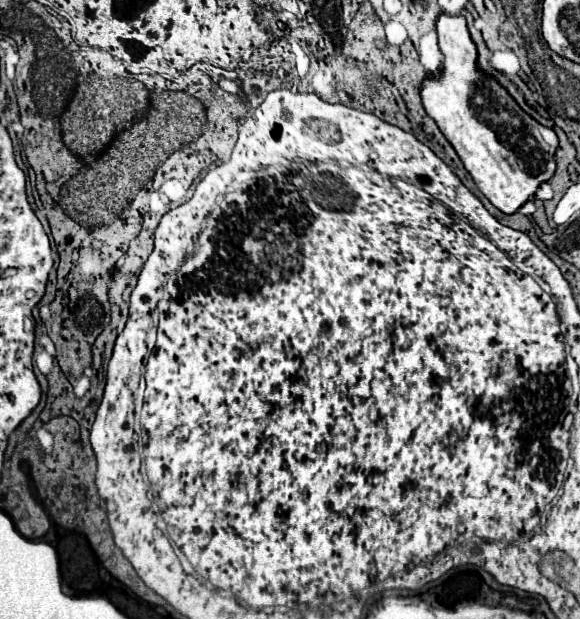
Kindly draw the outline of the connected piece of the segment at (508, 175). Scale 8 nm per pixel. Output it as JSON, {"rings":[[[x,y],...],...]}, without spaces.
{"rings":[[[452,21],[438,25],[438,43],[444,55],[444,67],[438,77],[424,79],[420,91],[422,103],[426,113],[438,123],[444,137],[456,149],[478,189],[502,213],[514,213],[522,203],[534,197],[540,183],[554,175],[554,151],[558,147],[558,137],[550,127],[540,129],[540,123],[524,121],[524,125],[528,125],[528,157],[520,157],[520,149],[512,149],[508,141],[500,141],[500,133],[496,133],[496,129],[488,129],[488,125],[472,113],[472,93],[488,93],[488,97],[496,97],[496,101],[500,101],[500,93],[496,93],[496,85],[488,85],[488,81],[476,73],[476,61],[472,61],[474,45],[468,45],[468,41],[470,37],[460,41],[460,33],[456,33],[456,25],[452,25]]]}

